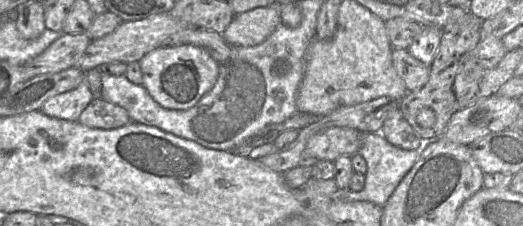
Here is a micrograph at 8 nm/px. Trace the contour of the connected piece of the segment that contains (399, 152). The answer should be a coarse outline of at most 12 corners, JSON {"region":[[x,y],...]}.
{"region":[[361,132],[367,164],[361,191],[337,189],[347,201],[384,207],[420,159],[380,133]]}

